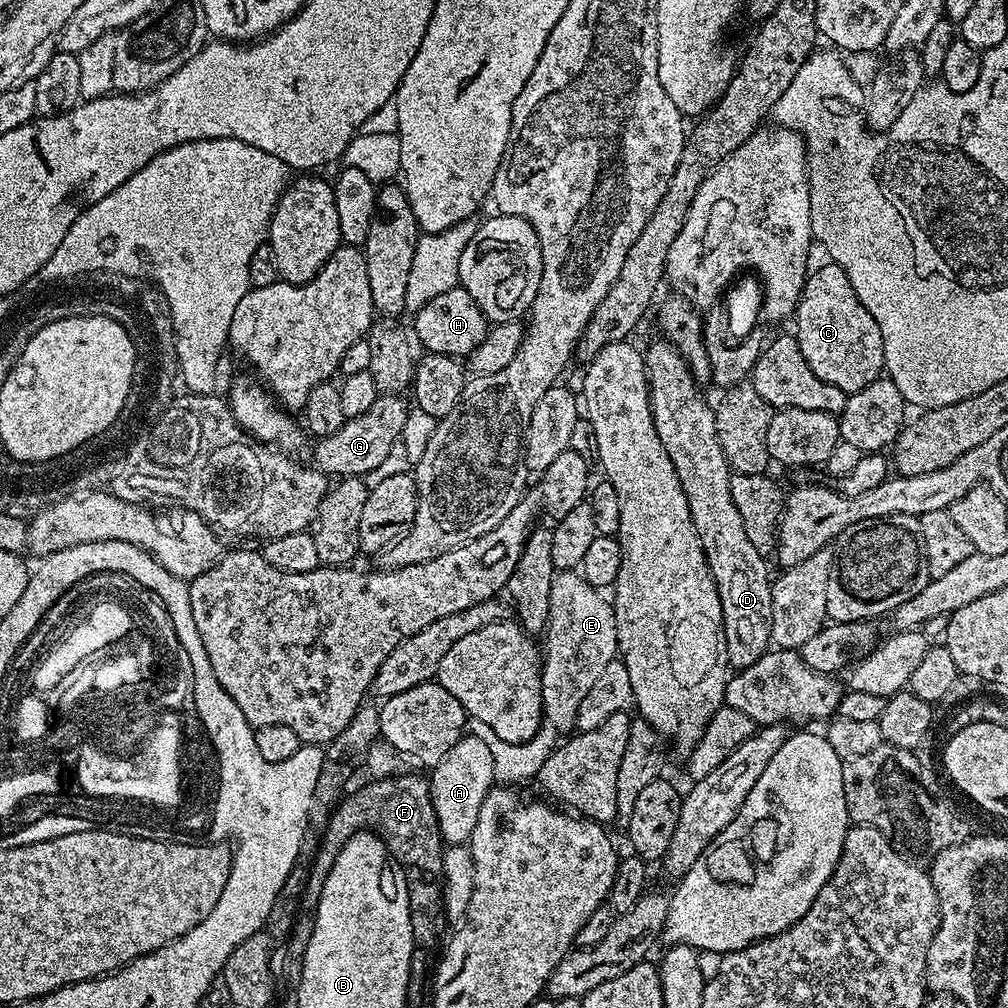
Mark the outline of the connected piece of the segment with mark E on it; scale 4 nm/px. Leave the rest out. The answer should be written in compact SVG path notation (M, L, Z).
M576 570L557 571L552 579L544 644L542 640L540 681L544 720L553 724L560 734L571 733L576 728L578 708L586 694L590 694L594 682L602 678L602 670L606 670L606 666L618 656L614 610L604 596L601 589L590 586L590 582L586 582Z

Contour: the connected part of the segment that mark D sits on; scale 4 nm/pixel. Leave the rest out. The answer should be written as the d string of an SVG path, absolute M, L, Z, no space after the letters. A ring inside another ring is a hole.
M657 338L647 349L643 349L644 369L648 375L648 397L652 407L654 426L658 430L658 438L662 438L662 446L666 446L666 454L670 454L670 462L674 462L674 470L686 494L690 506L690 518L694 522L694 530L702 542L702 550L706 554L706 562L712 571L724 614L724 637L728 650L728 662L733 669L741 670L758 662L772 644L772 580L768 576L768 568L764 565L765 557L754 550L754 542L746 538L746 526L742 526L742 514L738 514L738 506L734 506L734 498L730 494L730 482L733 473L730 471L726 454L719 444L718 432L715 429L715 414L711 403L704 401L700 393L701 385L688 367L687 362L678 353L674 345L664 338Z

